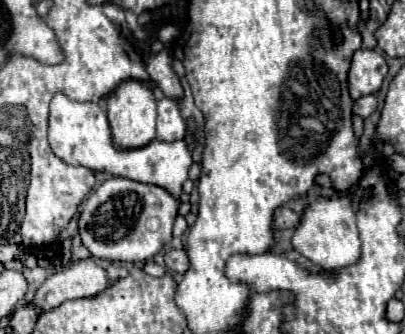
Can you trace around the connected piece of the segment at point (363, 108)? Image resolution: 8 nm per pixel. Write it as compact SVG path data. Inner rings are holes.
M369 94L369 96L361 96L359 100L353 102L353 114L361 116L361 118L367 118L371 112L375 112L377 108L377 96Z

